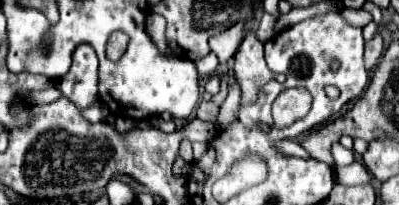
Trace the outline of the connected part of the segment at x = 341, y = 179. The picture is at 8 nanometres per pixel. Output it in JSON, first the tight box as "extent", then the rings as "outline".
{"extent":[336,162,372,186],"outline":[[[360,162],[349,166],[336,166],[336,181],[346,186],[370,183],[372,176]]]}

